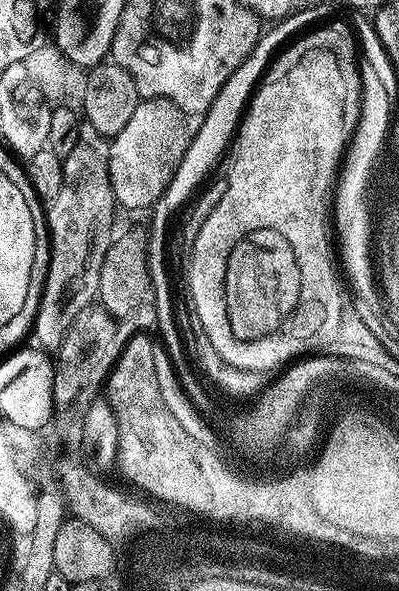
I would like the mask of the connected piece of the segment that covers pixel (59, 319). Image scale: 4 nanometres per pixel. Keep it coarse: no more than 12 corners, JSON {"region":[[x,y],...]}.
{"region":[[81,123],[46,208],[34,327],[60,347],[94,304],[118,213],[109,137]]}

